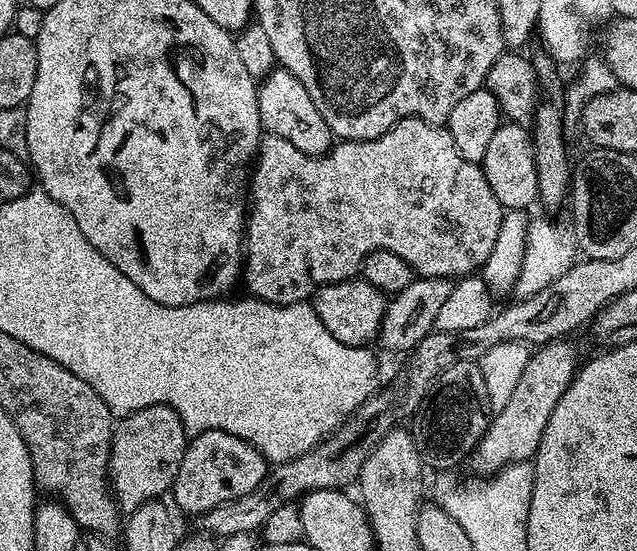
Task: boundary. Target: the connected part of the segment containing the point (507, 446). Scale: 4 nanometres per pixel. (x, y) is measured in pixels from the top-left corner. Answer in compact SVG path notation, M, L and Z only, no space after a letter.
M565 338L553 340L540 345L530 355L523 374L519 374L519 382L515 382L515 390L511 390L511 398L507 398L507 406L496 409L485 437L473 449L471 464L481 471L478 473L500 472L509 464L523 464L536 456L543 430L547 430L547 418L551 418L551 410L555 410L559 398L563 398L579 364L577 352L569 342Z

